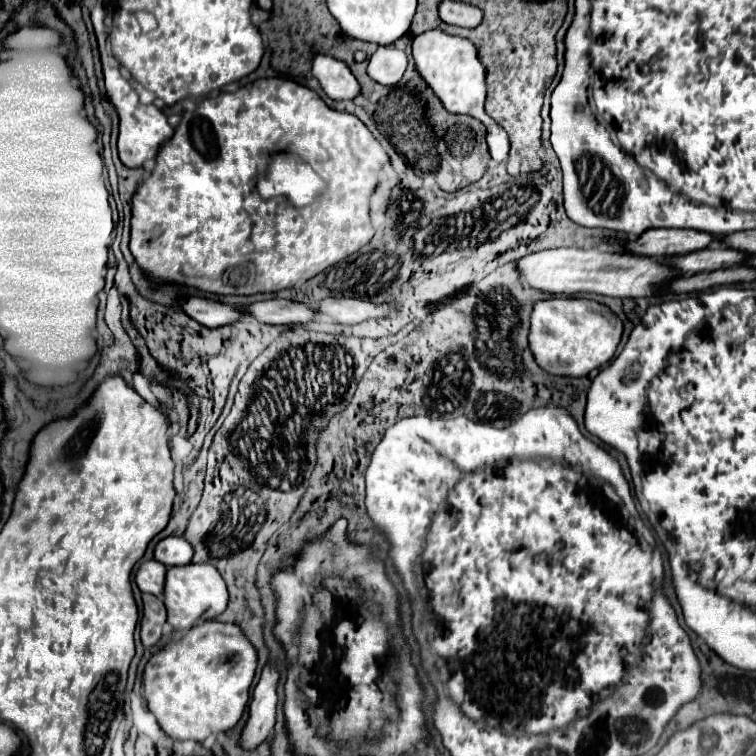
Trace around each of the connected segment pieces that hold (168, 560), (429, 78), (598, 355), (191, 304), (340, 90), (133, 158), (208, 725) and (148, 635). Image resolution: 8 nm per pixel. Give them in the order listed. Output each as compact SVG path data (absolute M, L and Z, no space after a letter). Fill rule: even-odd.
M167 536L167 538L159 540L153 550L153 558L157 562L165 564L167 568L179 566L179 564L189 564L191 556L193 556L193 548L181 536Z
M429 30L413 38L413 58L415 68L421 78L429 84L433 94L443 102L445 110L451 114L467 114L481 120L487 128L487 144L489 154L495 162L505 162L509 154L509 138L507 132L485 114L485 68L477 58L477 48L471 46L467 38L449 36L441 30Z
M551 298L537 302L533 308L529 346L537 366L547 370L547 374L583 378L615 356L621 334L623 324L607 306L593 300Z
M187 296L179 300L179 308L191 316L193 320L197 320L199 324L207 326L207 328L215 328L215 326L225 326L229 322L235 322L239 318L243 318L243 310L235 308L235 306L225 306L221 302L213 302L207 298L199 298L199 296Z
M315 56L311 74L321 82L321 88L331 100L355 100L361 94L361 86L351 70L329 56Z
M105 66L103 68L103 76L105 76L105 94L107 100L115 106L117 116L119 116L119 140L117 140L117 148L119 148L119 158L125 166L129 168L139 168L145 160L153 160L159 146L173 136L173 128L169 126L165 114L155 106L155 104L141 104L137 92L131 88L131 84L121 76L121 72L117 68Z
M205 620L205 622L201 622L201 624L193 626L193 628L189 628L189 630L183 634L183 638L167 642L157 654L153 654L153 656L149 658L149 662L145 664L145 670L143 670L143 698L147 700L147 708L153 712L153 716L157 718L157 722L159 722L159 726L161 726L161 730L163 730L167 736L171 736L171 738L175 738L175 740L203 742L207 736L225 732L225 730L233 728L233 726L239 722L239 718L243 716L245 704L249 702L249 686L251 686L251 682L253 682L253 676L255 676L255 666L257 666L257 652L255 652L255 648L251 646L251 642L249 642L247 638L243 638L243 632L239 630L239 626L235 626L235 624L223 624L223 622L217 622L217 620Z
M143 594L143 618L141 618L141 642L143 646L153 646L161 638L161 628L165 624L165 606L153 594Z

